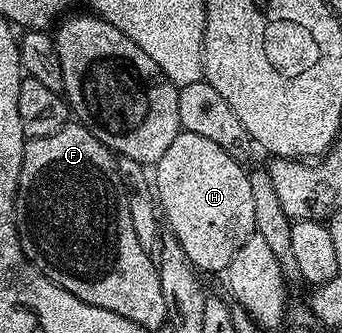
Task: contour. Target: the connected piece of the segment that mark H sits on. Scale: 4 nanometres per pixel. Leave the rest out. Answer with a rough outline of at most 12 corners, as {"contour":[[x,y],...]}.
{"contour":[[180,131],[152,169],[169,232],[221,274],[255,236],[250,174]]}

